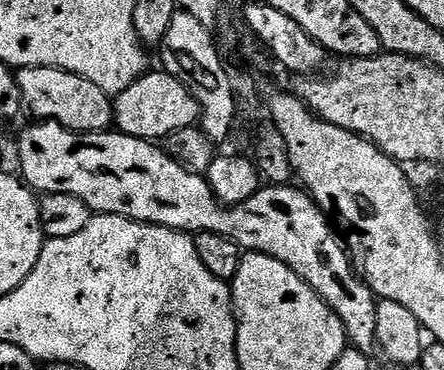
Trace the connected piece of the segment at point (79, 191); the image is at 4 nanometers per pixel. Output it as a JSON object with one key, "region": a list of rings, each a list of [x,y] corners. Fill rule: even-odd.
{"region":[[[33,122],[30,125],[30,128],[22,130],[21,137],[17,140],[17,156],[21,159],[20,175],[34,193],[71,194],[97,214],[122,216],[128,220],[138,220],[140,224],[158,224],[164,228],[173,228],[177,232],[223,234],[223,238],[231,238],[231,242],[238,244],[242,250],[267,254],[286,264],[295,274],[299,274],[299,278],[306,280],[311,290],[315,290],[315,294],[323,298],[327,307],[345,323],[345,339],[352,347],[366,354],[378,351],[375,334],[378,297],[373,295],[369,285],[355,271],[330,217],[321,211],[321,207],[313,201],[308,192],[300,187],[297,189],[262,186],[258,192],[251,194],[251,198],[247,198],[247,202],[222,204],[215,198],[208,180],[202,173],[192,172],[152,140],[125,136],[116,130],[73,132],[62,124],[52,122]]]}

